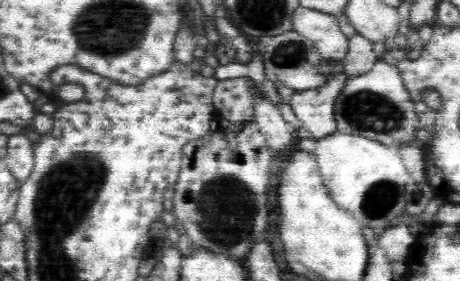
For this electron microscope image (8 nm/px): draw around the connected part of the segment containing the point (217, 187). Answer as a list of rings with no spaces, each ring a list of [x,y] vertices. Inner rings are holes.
[[[215,113],[210,120],[209,131],[197,140],[190,140],[185,148],[182,148],[181,169],[173,186],[173,212],[194,245],[241,261],[266,228],[270,176],[278,170],[278,166],[272,161],[274,152],[269,148],[266,137],[254,121],[232,123]]]

